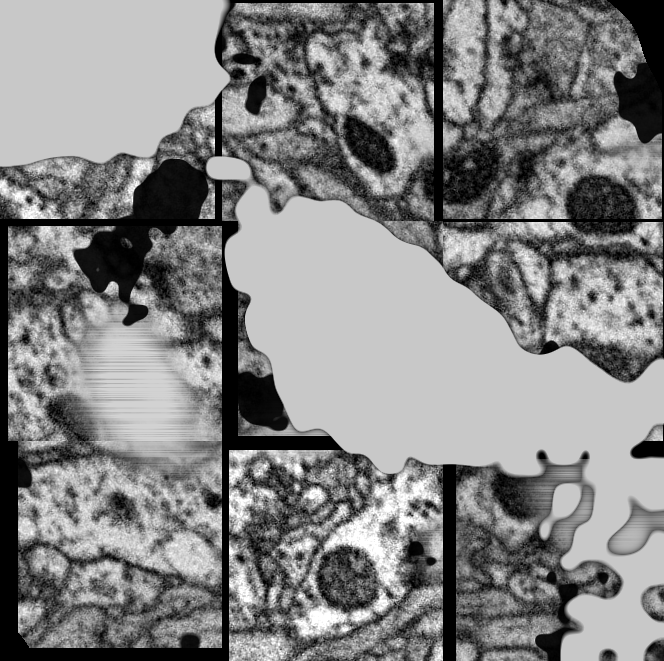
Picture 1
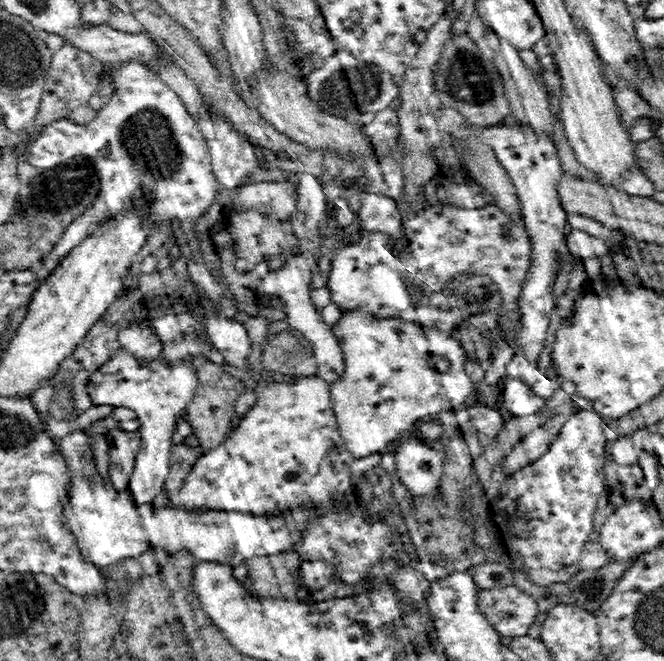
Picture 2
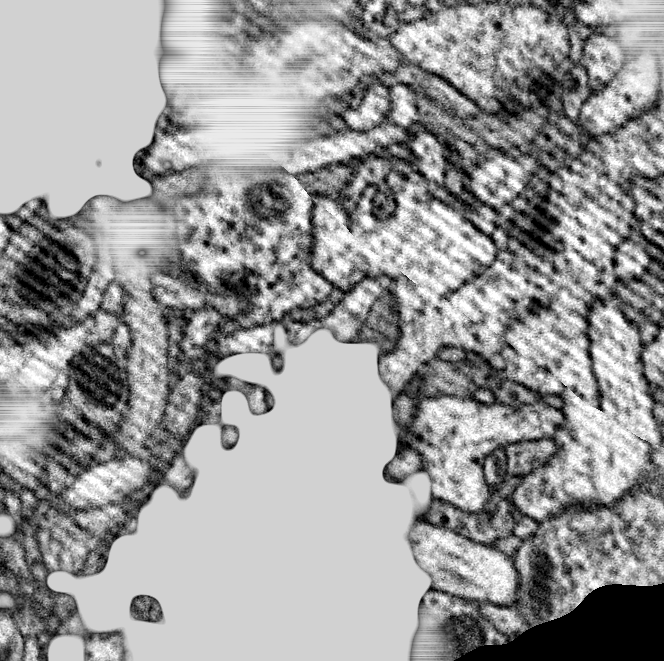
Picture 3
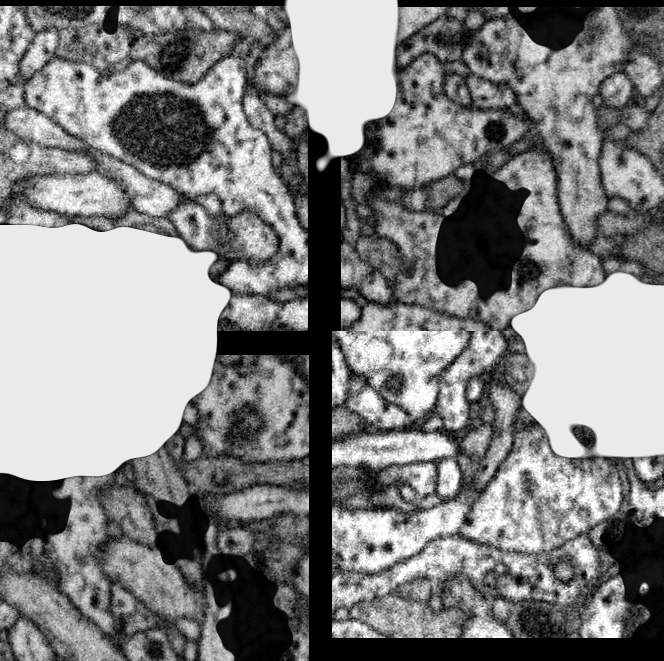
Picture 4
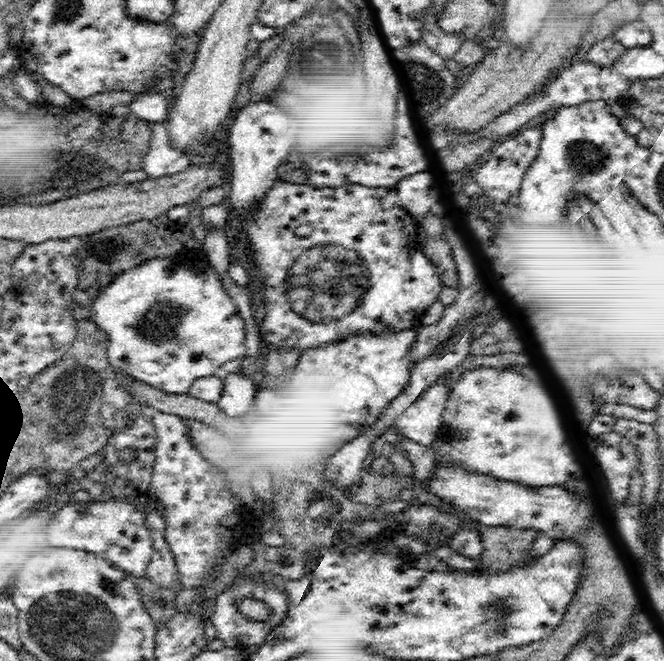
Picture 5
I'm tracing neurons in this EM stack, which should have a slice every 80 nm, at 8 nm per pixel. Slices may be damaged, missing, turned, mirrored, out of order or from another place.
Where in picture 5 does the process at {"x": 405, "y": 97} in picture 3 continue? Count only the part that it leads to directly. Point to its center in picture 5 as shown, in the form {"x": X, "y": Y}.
{"x": 239, "y": 399}

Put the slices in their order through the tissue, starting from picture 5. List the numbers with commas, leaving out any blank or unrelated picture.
5, 2, 3, 4, 1

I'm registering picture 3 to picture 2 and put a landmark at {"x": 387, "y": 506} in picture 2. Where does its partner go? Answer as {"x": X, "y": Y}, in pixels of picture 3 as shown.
{"x": 535, "y": 207}

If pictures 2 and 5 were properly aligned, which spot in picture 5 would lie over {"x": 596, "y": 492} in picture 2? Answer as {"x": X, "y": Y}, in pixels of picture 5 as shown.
{"x": 158, "y": 500}

